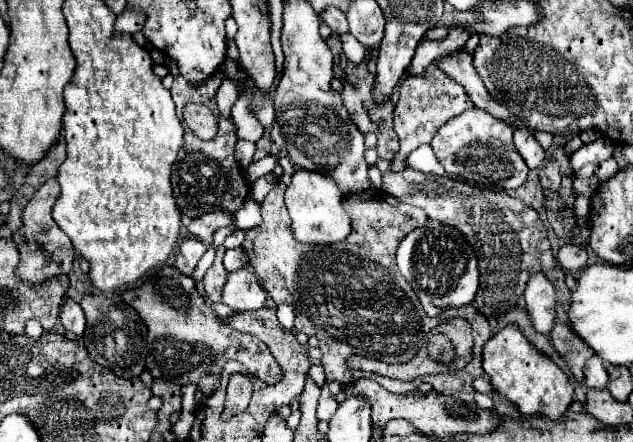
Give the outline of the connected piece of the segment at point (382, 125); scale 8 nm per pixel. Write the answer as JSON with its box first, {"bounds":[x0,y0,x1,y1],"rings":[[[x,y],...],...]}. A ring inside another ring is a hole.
{"bounds":[327,35,399,161],"rings":[[[331,35],[327,39],[327,45],[329,49],[333,51],[335,55],[335,73],[343,73],[343,91],[341,91],[341,97],[343,97],[343,105],[347,107],[347,111],[351,113],[351,119],[355,121],[355,125],[359,127],[361,133],[375,133],[377,135],[377,151],[379,151],[379,157],[385,159],[385,161],[391,161],[395,157],[395,153],[399,151],[399,141],[397,141],[397,135],[393,131],[393,101],[385,101],[385,103],[377,103],[373,99],[373,89],[375,89],[375,73],[371,73],[365,63],[361,65],[353,65],[347,61],[343,49],[341,49],[341,39],[337,35]]]}

